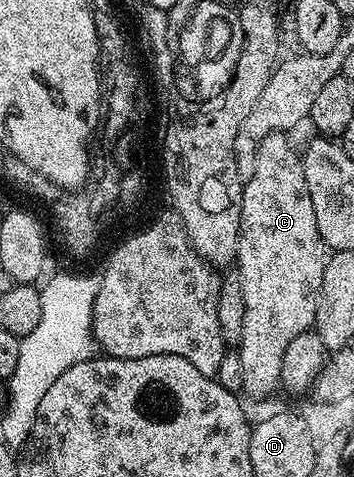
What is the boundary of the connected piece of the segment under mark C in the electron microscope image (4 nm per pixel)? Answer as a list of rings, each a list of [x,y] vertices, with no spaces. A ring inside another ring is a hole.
[[[286,133],[264,135],[254,156],[254,174],[242,187],[240,207],[240,243],[236,271],[244,287],[244,335],[238,341],[236,352],[243,372],[241,392],[250,397],[266,397],[282,380],[284,351],[296,335],[313,326],[316,307],[320,299],[320,282],[324,280],[324,267],[328,250],[316,231],[316,215],[312,212],[312,195],[304,183],[302,158],[290,146]]]

